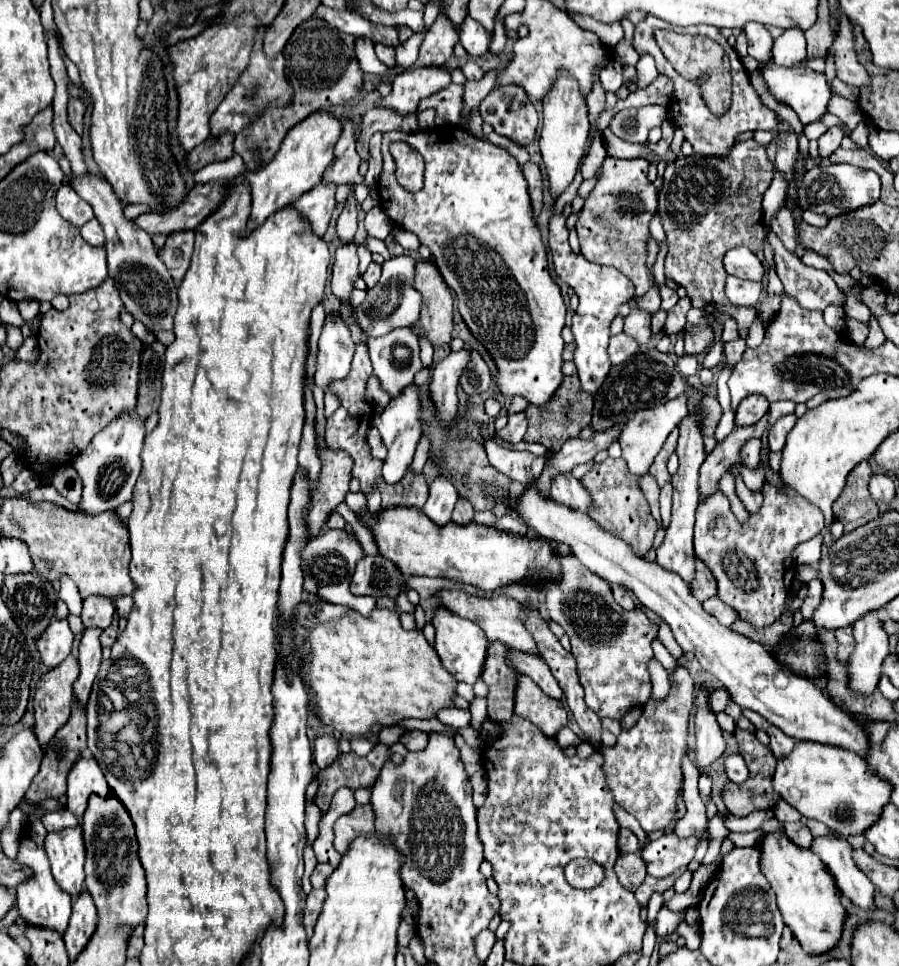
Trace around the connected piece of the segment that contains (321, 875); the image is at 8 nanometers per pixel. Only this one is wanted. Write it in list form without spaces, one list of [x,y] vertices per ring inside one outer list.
[[[318,863],[316,865],[316,869],[314,869],[314,873],[312,873],[312,887],[324,887],[326,885],[326,879],[328,879],[328,875],[332,873],[334,869],[332,869],[332,865],[328,865],[328,863]]]

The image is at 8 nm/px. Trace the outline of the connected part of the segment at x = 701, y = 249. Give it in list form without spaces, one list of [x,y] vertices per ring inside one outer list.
[[[750,139],[740,141],[732,147],[726,159],[716,157],[682,157],[672,161],[666,167],[664,183],[658,193],[658,205],[662,215],[662,225],[668,239],[668,255],[666,255],[666,277],[672,277],[680,287],[688,291],[688,299],[692,307],[702,309],[706,303],[713,302],[716,311],[726,313],[733,317],[738,324],[739,335],[746,339],[748,329],[754,322],[758,312],[754,307],[736,307],[725,296],[725,280],[727,273],[723,266],[723,259],[728,249],[744,245],[750,247],[754,253],[762,249],[764,241],[764,223],[762,223],[762,197],[764,191],[772,183],[772,161],[766,155],[766,145]]]

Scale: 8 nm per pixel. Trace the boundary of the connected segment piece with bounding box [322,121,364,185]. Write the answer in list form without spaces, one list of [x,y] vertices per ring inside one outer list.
[[[346,121],[344,131],[334,147],[334,161],[324,171],[322,181],[328,185],[342,185],[342,183],[362,183],[364,177],[359,174],[360,157],[356,153],[356,127],[354,123]]]

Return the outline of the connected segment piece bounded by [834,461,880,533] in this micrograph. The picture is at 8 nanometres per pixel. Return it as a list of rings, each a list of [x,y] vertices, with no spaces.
[[[868,461],[858,463],[848,475],[842,495],[834,503],[834,519],[844,523],[844,531],[854,531],[856,527],[876,519],[880,515],[876,501],[868,493],[868,481],[872,469]]]

